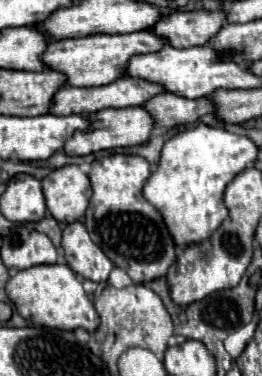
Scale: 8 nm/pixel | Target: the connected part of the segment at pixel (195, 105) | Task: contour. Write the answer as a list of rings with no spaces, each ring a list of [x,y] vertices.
[[[172,92],[158,94],[156,98],[152,98],[152,102],[146,102],[144,106],[148,106],[152,114],[156,114],[156,126],[166,126],[166,128],[192,124],[200,116],[212,114],[216,110],[216,104],[210,96],[190,100]]]

